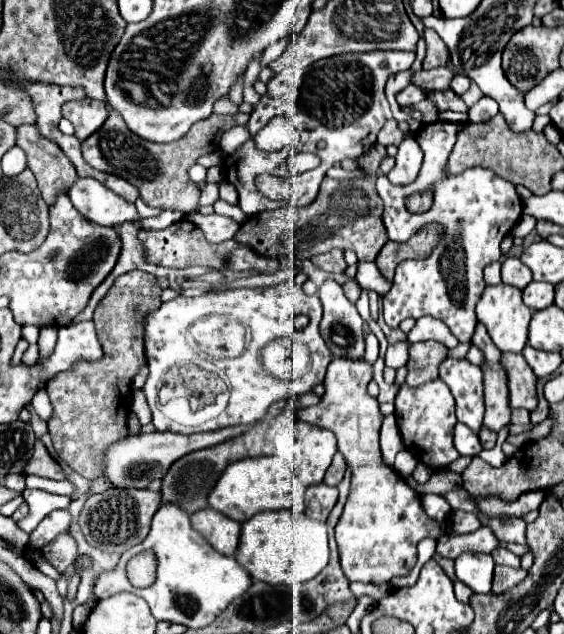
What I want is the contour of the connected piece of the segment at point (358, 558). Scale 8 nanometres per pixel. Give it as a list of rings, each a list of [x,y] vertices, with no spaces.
[[[333,359],[327,375],[325,375],[325,393],[321,401],[313,407],[299,409],[297,419],[329,429],[335,433],[339,441],[339,451],[345,455],[345,461],[351,469],[351,491],[349,499],[345,503],[343,515],[335,527],[335,539],[339,545],[341,555],[341,569],[351,581],[363,581],[363,583],[389,583],[393,577],[407,575],[415,561],[417,561],[417,543],[429,535],[443,535],[447,525],[433,521],[427,517],[427,513],[421,507],[419,493],[391,467],[385,463],[381,445],[379,445],[379,429],[383,415],[379,411],[377,399],[373,399],[367,393],[367,383],[371,381],[371,365],[361,361],[345,361],[345,359]]]

